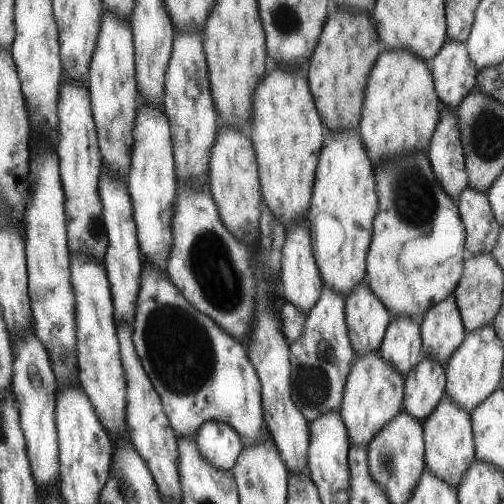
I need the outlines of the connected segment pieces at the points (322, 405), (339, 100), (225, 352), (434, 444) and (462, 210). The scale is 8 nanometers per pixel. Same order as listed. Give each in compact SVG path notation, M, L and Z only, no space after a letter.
M321 287L321 294L303 320L299 338L289 341L291 401L307 424L327 412L339 412L343 387L355 359L345 326L344 298Z
M336 8L333 12L327 14L327 18L321 26L321 34L317 38L317 44L313 48L313 54L308 58L306 79L315 108L322 116L327 130L335 130L335 132L339 132L339 130L357 130L367 75L373 64L375 64L377 56L384 50L385 46L377 36L374 22L367 14L353 14L349 10L341 10L340 8Z
M142 261L139 290L135 300L135 316L132 320L133 348L145 370L153 390L159 396L161 406L176 438L194 438L195 431L208 420L223 422L231 426L241 440L241 446L251 446L255 442L271 438L263 422L261 410L260 382L255 369L249 362L246 349L239 340L231 338L223 328L217 326L205 314L201 314L189 304L183 294L171 284L166 270L159 270L155 264Z
M443 395L433 412L422 422L425 468L451 488L457 488L463 472L475 460L471 417L463 408L455 406L451 398Z
M465 186L456 200L456 205L466 232L465 255L472 257L490 253L497 242L500 226L495 222L488 196L473 190L471 186Z

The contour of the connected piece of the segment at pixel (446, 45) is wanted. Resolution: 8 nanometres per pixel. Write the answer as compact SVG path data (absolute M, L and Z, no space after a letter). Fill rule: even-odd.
M445 37L439 52L426 63L431 71L439 105L455 112L461 100L476 86L478 70L469 60L466 43Z

